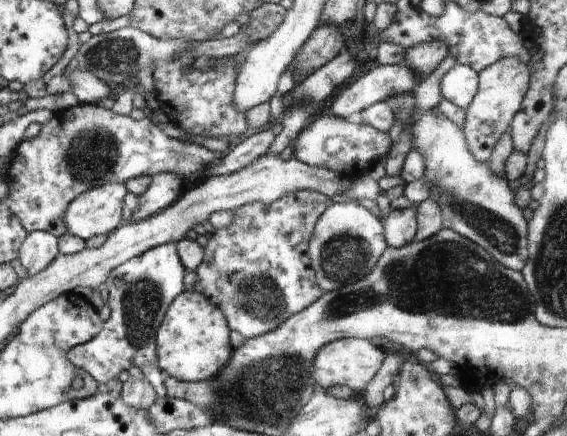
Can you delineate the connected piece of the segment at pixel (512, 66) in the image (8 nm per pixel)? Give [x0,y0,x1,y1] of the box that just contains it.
[462,57,530,162]

